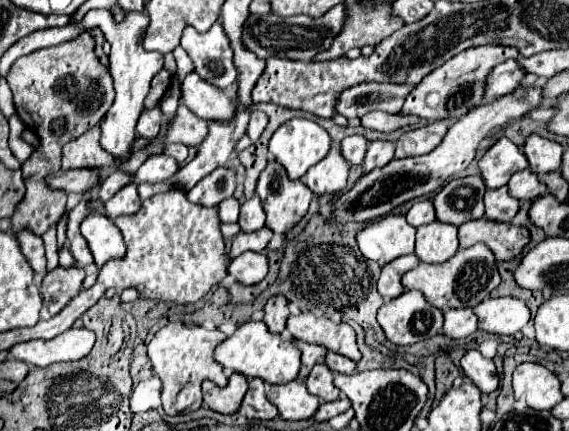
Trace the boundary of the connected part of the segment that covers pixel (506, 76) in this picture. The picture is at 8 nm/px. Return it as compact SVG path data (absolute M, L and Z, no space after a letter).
M508 59L496 65L490 71L490 77L486 77L484 99L494 99L494 97L502 97L504 93L512 93L524 75L526 73L518 67L516 59Z

